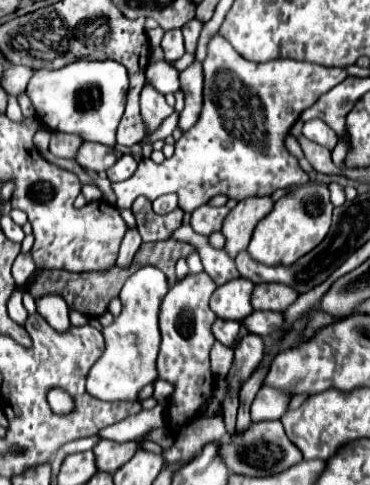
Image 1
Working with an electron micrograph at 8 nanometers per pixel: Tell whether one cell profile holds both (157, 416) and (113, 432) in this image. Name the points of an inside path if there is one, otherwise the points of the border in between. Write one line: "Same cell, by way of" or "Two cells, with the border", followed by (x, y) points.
Same cell, by way of (135, 427)

